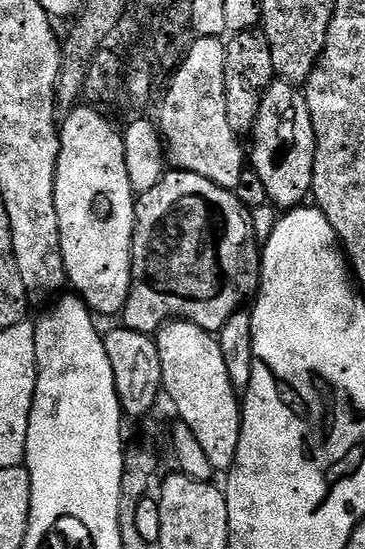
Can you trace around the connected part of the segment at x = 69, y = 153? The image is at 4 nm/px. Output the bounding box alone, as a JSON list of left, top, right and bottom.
[54,105,137,316]

